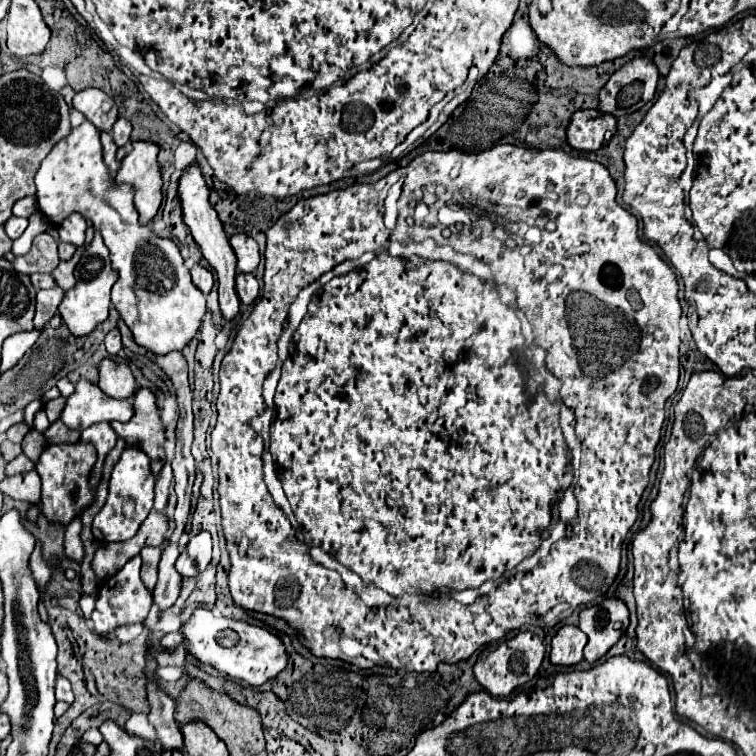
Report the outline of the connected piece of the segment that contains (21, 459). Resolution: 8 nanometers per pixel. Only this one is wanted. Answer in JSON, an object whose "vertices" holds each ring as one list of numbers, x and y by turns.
{"vertices":[[19,454,15,460,11,460,7,466,5,466,5,476,15,476,15,474,23,474,23,472,29,472,33,470,35,464,25,456,25,454]]}

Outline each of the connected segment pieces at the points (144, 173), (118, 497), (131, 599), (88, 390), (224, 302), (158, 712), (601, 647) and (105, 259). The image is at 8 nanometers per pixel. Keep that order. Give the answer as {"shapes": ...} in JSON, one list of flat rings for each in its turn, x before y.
{"shapes":[[[131,142,133,150,123,158,121,170,115,176,117,184,131,184,135,188,135,206,141,222,149,224,163,200,163,172,157,162,161,150,155,142]],[[137,446,125,448,119,462,113,468,111,480,109,480,109,496,101,512,93,518,93,536,99,544,109,542,121,542,135,536,141,522,147,518,147,514,153,508,153,486,155,486,155,474,149,468,149,456]],[[135,556,117,572,117,576,111,576,99,588,97,606,91,614,93,626,99,634,107,634,109,630,113,630,117,626,123,626,123,624,139,624,147,618,149,608,153,604,153,594,145,588,143,580,139,576,139,570,141,570,141,556]],[[79,380,75,392,67,398,61,422,67,428,85,430,97,422,129,422,133,416,131,400,117,400,107,396,97,384]],[[197,164,189,166,181,180,179,180,179,198,181,198,181,204,183,204,183,218,185,218,185,224,189,226,195,242,199,244,205,260,209,262,209,266,213,266,215,274,217,274,217,282,219,282,219,304,221,304,221,312,223,312,223,318,227,320,233,320,237,314,239,314,239,296,235,292,235,256,233,256,233,250,229,246,229,238,227,234,223,232,223,224,221,220,217,218,217,212,213,210,213,206,209,204,209,190,207,190,207,184,205,184,205,178,199,170]],[[153,682,149,684,149,704,151,704,149,722,157,730,163,748,185,752,183,734,181,734,181,728,173,716,175,704,163,690,157,690,157,686]],[[609,598,609,600,605,600,605,602,597,604,597,606,589,606,589,608,581,610,581,614,579,614,579,628,581,628,581,630,587,634,587,638,589,638,589,642,587,642,587,646,585,646,585,660,593,664,593,662,599,660,601,656,605,656,605,654,609,652,609,648,615,646,617,640,623,636,623,632,627,630,627,626,629,626,629,610,627,610,627,606,625,606,621,600,617,600,617,598]],[[95,234,93,242,85,248,85,256,75,266,75,280,77,284,65,292,63,302,59,304,59,316,67,324,73,336,89,336,101,322,107,320,109,306,111,306,111,288,117,282,117,272,111,270,109,264,109,250,103,244,101,236]]]}

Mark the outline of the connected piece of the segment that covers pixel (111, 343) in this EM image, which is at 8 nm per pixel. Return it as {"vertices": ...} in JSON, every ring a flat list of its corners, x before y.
{"vertices":[[117,328,111,330,111,332,107,334,107,338,105,338,105,346,107,346,107,352,109,352,111,356,115,356,115,354,123,348,123,344,121,344,121,334,119,334]]}

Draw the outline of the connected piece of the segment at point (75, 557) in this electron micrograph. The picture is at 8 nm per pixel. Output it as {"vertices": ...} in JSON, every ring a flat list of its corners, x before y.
{"vertices":[[73,520,67,530,65,530,65,558,73,560,77,564,83,562,85,558,85,550,83,550,83,542,81,542,81,520]]}

